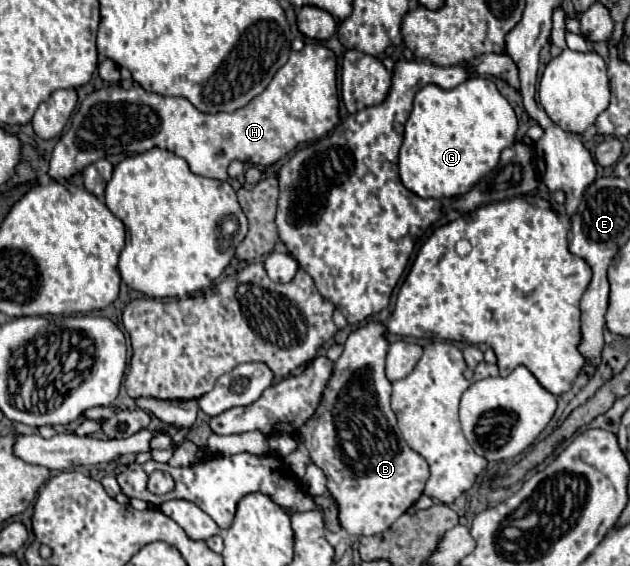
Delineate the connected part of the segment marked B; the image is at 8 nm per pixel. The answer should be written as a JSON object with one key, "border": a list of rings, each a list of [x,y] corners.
{"border":[[[368,322],[366,326],[352,332],[344,344],[342,356],[334,364],[334,372],[322,394],[320,406],[316,408],[314,416],[296,430],[300,442],[310,452],[312,462],[318,468],[322,468],[322,472],[328,478],[328,490],[340,508],[342,528],[348,534],[356,534],[356,536],[372,536],[390,528],[392,522],[398,520],[422,496],[424,486],[430,478],[428,462],[406,444],[400,428],[380,426],[378,432],[370,434],[368,424],[376,424],[376,420],[396,420],[390,408],[392,384],[384,372],[386,350],[388,350],[388,342],[384,338],[382,324]]]}

